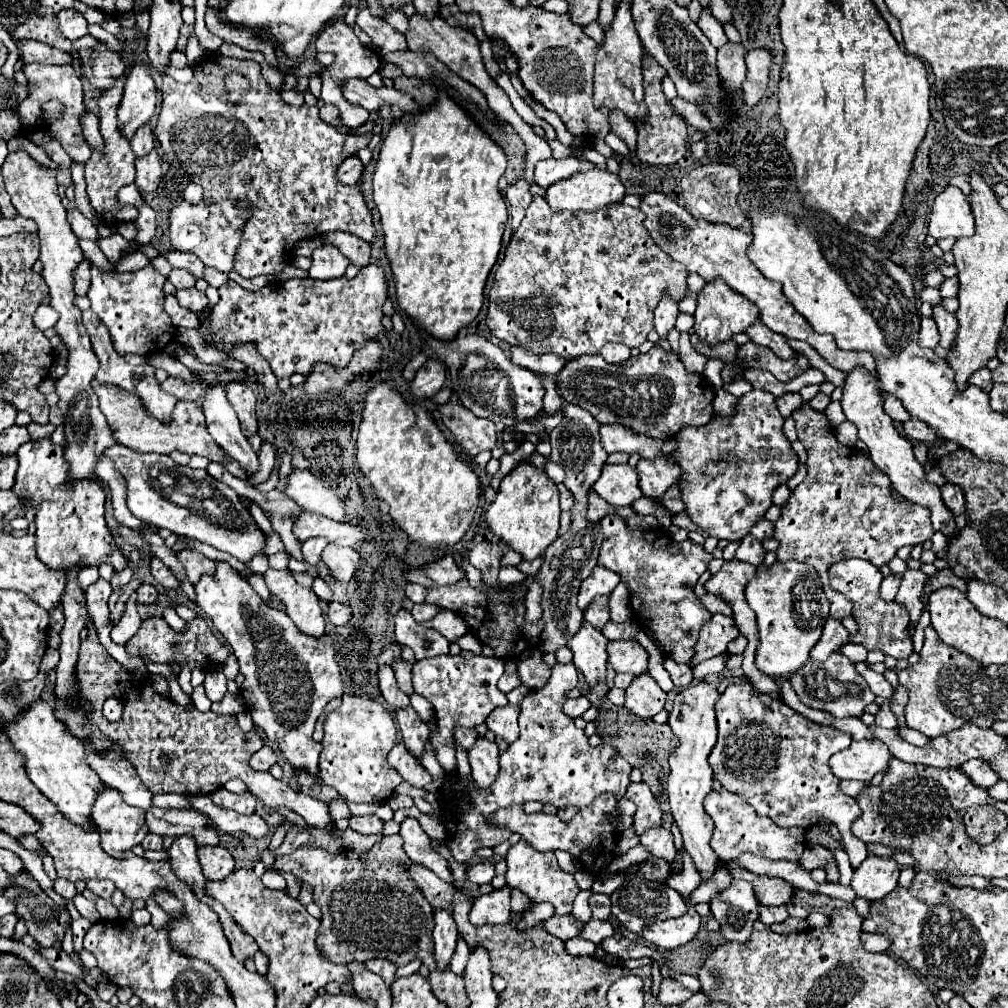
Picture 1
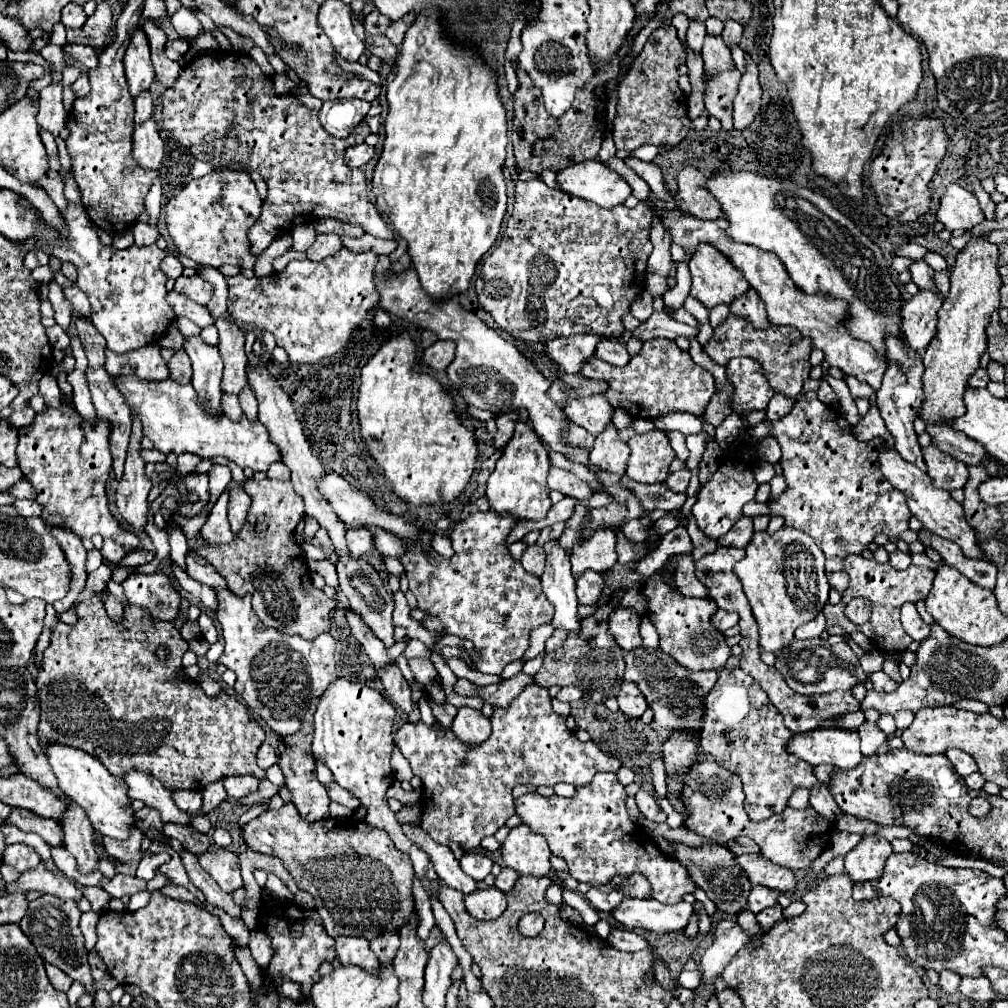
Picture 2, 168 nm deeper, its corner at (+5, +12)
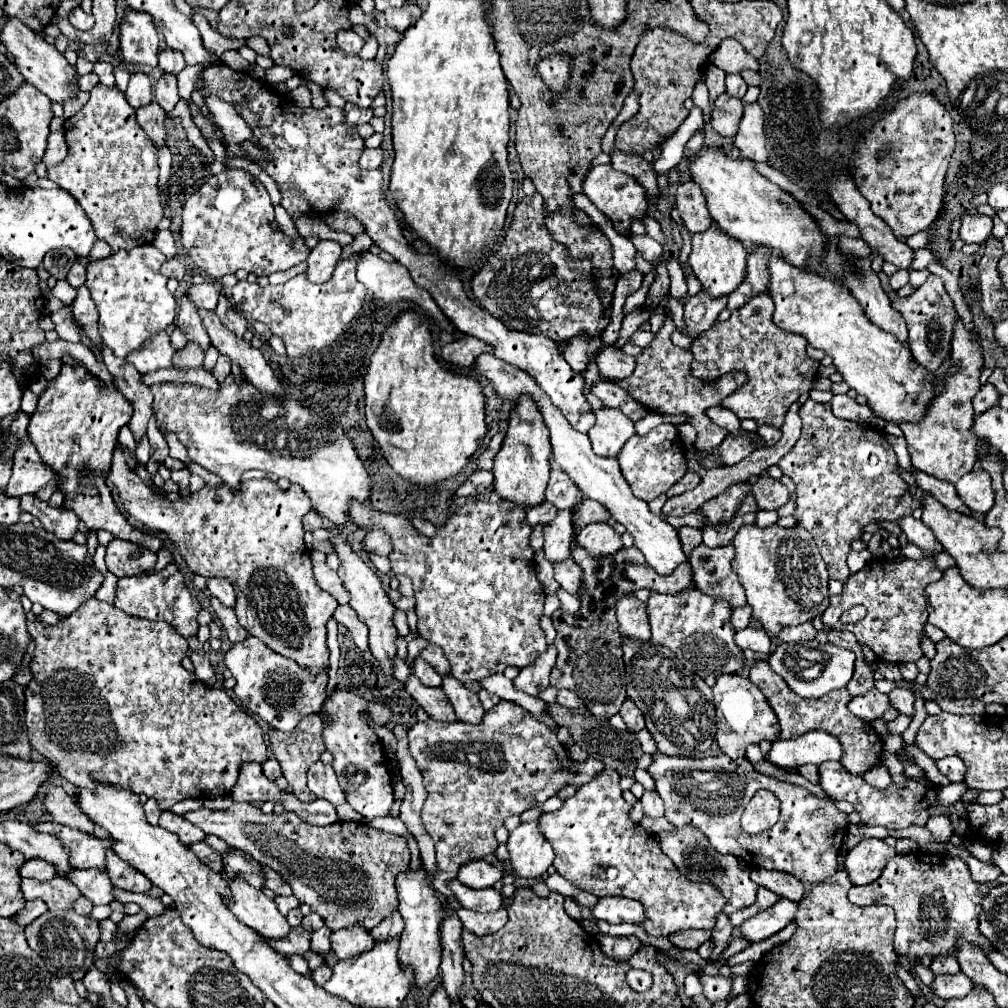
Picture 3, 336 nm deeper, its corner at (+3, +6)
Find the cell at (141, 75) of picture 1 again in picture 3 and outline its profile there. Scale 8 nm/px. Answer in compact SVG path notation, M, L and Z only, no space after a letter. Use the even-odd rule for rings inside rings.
M126 12L120 24L120 52L130 66L158 66L158 32L148 14Z

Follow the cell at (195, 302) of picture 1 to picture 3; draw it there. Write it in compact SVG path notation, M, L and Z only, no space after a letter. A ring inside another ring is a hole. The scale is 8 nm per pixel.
M204 282L204 284L192 284L188 288L188 300L194 302L196 308L206 308L206 310L214 310L216 302L218 302L220 290L214 282Z

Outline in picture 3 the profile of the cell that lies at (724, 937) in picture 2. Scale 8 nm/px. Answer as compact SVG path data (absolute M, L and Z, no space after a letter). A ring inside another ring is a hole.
M780 898L772 908L762 912L762 916L754 916L740 926L740 936L748 942L760 942L768 936L780 932L788 922L794 920L796 902Z

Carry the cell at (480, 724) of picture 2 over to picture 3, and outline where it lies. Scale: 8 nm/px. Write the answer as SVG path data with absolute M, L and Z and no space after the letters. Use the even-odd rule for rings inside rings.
M444 676L444 682L442 682L442 690L446 692L450 704L454 706L456 710L456 718L464 724L472 724L472 726L478 726L484 718L484 708L482 704L478 702L478 696L470 690L466 690L462 686L460 680L456 680L454 676Z

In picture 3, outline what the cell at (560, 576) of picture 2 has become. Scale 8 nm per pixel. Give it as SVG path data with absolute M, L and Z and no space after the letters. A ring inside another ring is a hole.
M558 510L556 518L548 526L544 526L544 554L552 566L572 558L572 534L570 510Z

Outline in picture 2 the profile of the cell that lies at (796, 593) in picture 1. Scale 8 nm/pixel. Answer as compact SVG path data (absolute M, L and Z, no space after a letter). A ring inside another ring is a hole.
M786 526L776 534L754 532L744 552L746 556L734 566L734 574L740 578L758 622L760 646L766 652L778 652L794 638L794 630L810 622L828 602L830 584L824 574L824 554L802 530Z

